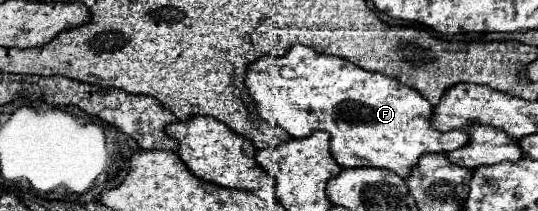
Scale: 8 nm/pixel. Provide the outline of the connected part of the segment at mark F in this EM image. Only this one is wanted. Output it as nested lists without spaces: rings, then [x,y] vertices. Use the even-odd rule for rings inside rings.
[[[293,44],[285,56],[259,56],[249,68],[245,70],[245,86],[249,96],[253,98],[259,114],[263,120],[281,126],[289,136],[303,138],[309,136],[313,130],[325,130],[331,134],[331,156],[343,168],[357,168],[357,166],[373,166],[391,170],[397,176],[405,178],[409,170],[417,164],[421,154],[429,152],[451,152],[467,144],[465,130],[449,130],[437,132],[429,126],[429,116],[433,106],[421,98],[413,88],[395,82],[395,78],[383,76],[379,72],[367,72],[343,58],[329,56],[315,52],[309,46]]]

